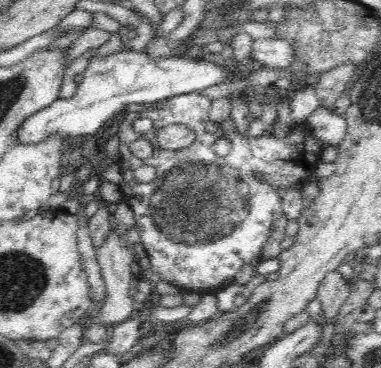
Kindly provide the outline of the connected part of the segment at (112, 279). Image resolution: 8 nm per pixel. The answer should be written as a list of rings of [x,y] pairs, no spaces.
[[[115,224],[114,230],[115,231],[112,231],[110,234],[110,237],[104,241],[102,247],[96,249],[97,262],[101,267],[106,294],[104,304],[99,312],[99,323],[107,324],[110,327],[132,317],[133,301],[136,299],[132,297],[133,294],[131,294],[129,283],[131,279],[136,276],[137,257],[131,247],[125,249],[125,245],[127,244],[123,243],[123,241],[115,241],[120,235],[115,229]]]

